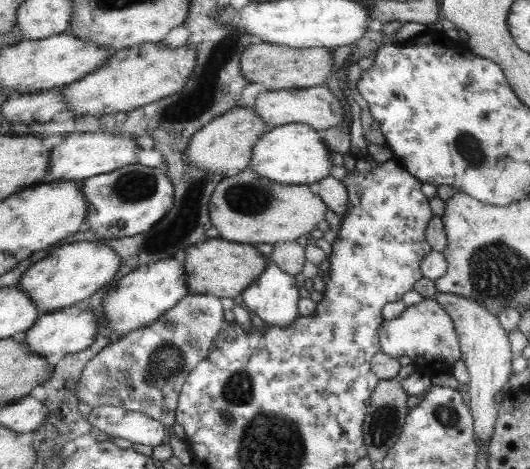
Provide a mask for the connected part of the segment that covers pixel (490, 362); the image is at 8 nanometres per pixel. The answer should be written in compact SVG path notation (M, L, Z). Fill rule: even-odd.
M436 293L433 297L438 304L442 305L444 312L450 316L453 327L459 342L460 357L467 367L468 382L467 394L470 402L470 412L474 416L474 436L478 438L478 446L486 449L488 440L493 434L494 422L497 419L497 405L494 403L494 394L498 392L498 388L502 388L508 382L510 376L510 346L508 346L508 338L506 338L506 330L502 328L497 316L490 313L480 302L470 300L464 296L456 294Z

